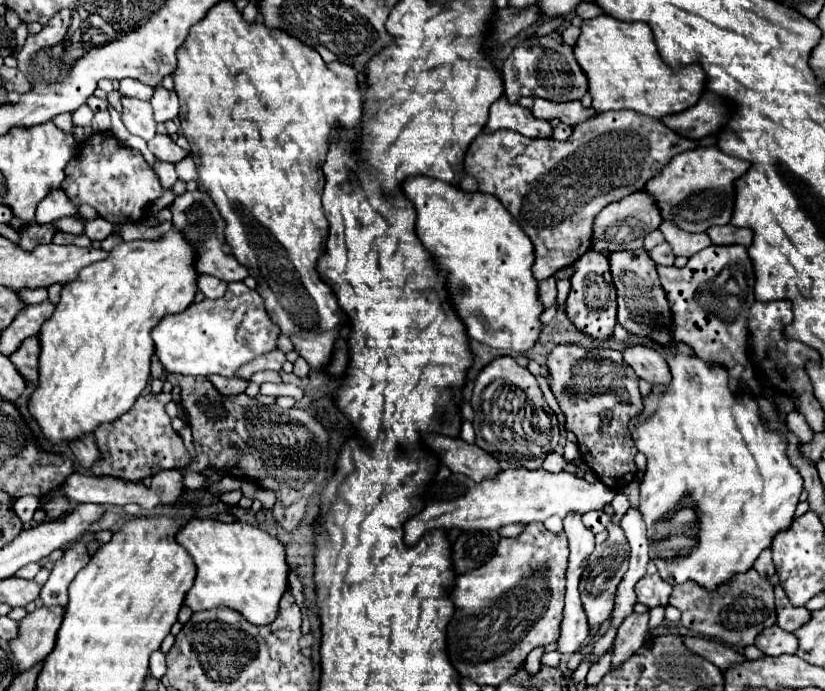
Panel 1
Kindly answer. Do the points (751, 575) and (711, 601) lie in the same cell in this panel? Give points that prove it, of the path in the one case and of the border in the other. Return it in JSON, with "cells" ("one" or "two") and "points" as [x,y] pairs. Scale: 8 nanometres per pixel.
{"cells":"one","points":[[730,593]]}

